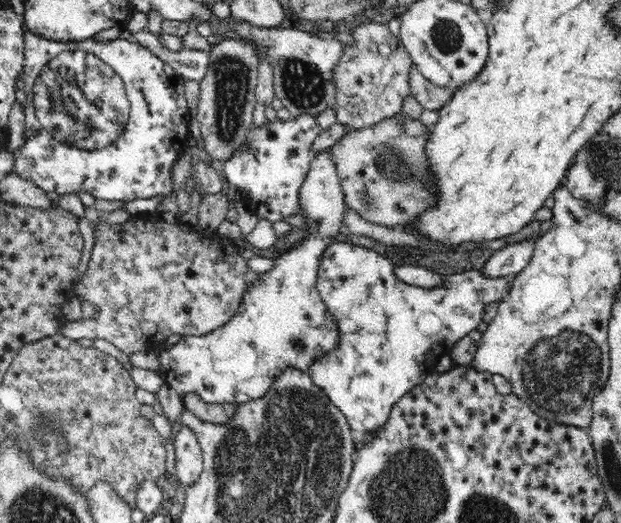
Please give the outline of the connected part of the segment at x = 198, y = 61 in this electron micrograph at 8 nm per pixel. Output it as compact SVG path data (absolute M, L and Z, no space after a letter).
M144 28L138 33L134 33L133 37L148 48L155 56L161 58L166 64L185 81L195 80L196 82L202 81L206 75L209 62L209 54L200 52L200 50L184 50L178 52L171 52L160 44L157 36L152 35L147 28Z

